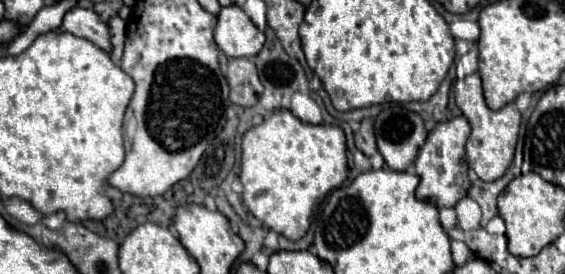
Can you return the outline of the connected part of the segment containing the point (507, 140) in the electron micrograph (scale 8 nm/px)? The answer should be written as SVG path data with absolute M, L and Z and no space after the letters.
M472 73L464 79L458 79L454 85L456 105L460 107L462 115L470 121L472 133L466 141L466 159L468 167L476 171L476 175L482 181L496 181L504 175L504 171L510 167L514 157L518 132L520 131L521 115L516 103L508 103L506 107L494 111L486 105L482 95L482 81L478 73Z

